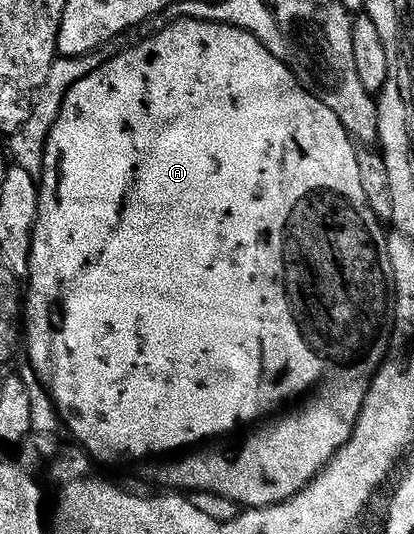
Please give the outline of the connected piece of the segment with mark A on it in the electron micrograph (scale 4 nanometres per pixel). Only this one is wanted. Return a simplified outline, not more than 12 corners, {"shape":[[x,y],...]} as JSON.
{"shape":[[232,25],[72,85],[24,355],[95,464],[300,494],[392,351],[336,113]]}

